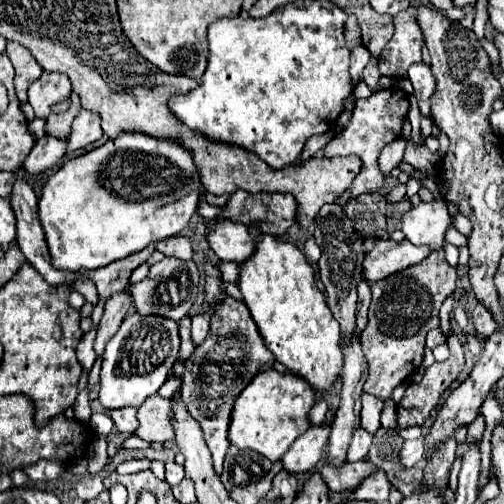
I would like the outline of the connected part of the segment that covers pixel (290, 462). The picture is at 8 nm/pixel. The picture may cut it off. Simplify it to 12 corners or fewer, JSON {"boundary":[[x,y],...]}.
{"boundary":[[330,425],[310,427],[284,453],[284,471],[308,473],[322,459]]}

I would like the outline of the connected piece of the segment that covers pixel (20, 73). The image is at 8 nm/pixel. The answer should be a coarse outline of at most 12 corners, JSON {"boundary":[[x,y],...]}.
{"boundary":[[8,41],[6,55],[14,65],[16,95],[28,103],[26,91],[42,75],[30,51]]}

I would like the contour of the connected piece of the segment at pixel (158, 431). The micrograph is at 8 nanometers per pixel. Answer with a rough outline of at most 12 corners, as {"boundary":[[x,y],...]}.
{"boundary":[[148,397],[138,407],[144,441],[174,439],[168,399]]}

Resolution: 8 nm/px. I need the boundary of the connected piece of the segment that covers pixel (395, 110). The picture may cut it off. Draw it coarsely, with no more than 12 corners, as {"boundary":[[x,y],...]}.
{"boundary":[[374,91],[324,153],[358,155],[354,185],[338,199],[384,185],[378,155],[400,137],[408,95]]}

